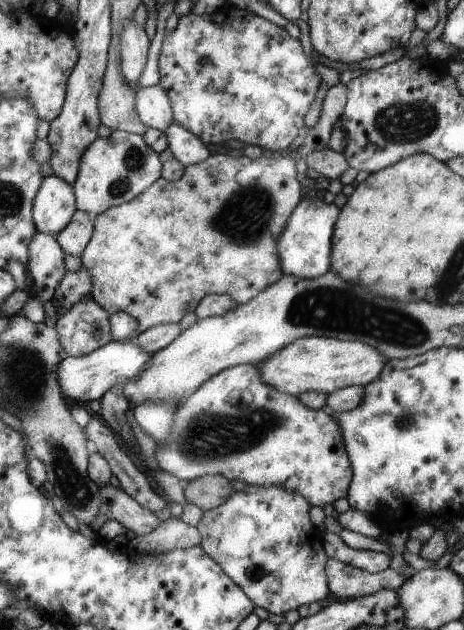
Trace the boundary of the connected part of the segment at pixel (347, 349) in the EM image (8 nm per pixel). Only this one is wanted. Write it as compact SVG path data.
M301 336L264 358L256 367L264 383L271 389L276 388L276 391L297 396L314 390L328 395L343 387L366 386L377 377L387 360L376 348L360 342L322 336Z

